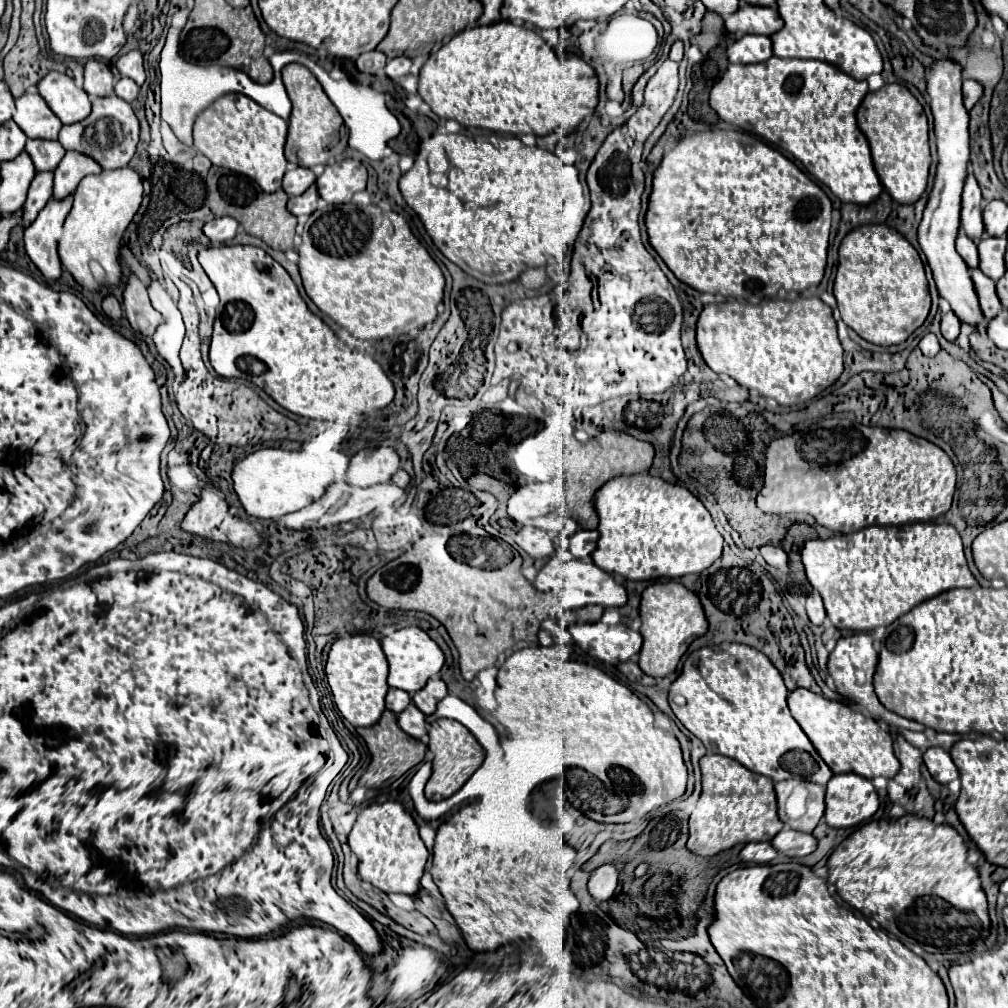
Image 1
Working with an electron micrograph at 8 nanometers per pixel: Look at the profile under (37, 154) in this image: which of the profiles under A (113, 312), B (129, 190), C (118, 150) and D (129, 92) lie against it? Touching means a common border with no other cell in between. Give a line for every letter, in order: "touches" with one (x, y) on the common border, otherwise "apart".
A: apart
B: apart
C: touches (61, 145)
D: apart

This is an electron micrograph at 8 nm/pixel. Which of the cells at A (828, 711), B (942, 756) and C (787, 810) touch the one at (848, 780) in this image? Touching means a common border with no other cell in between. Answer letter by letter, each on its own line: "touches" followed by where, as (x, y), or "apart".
A: touches (853, 773)
B: apart
C: touches (825, 802)

